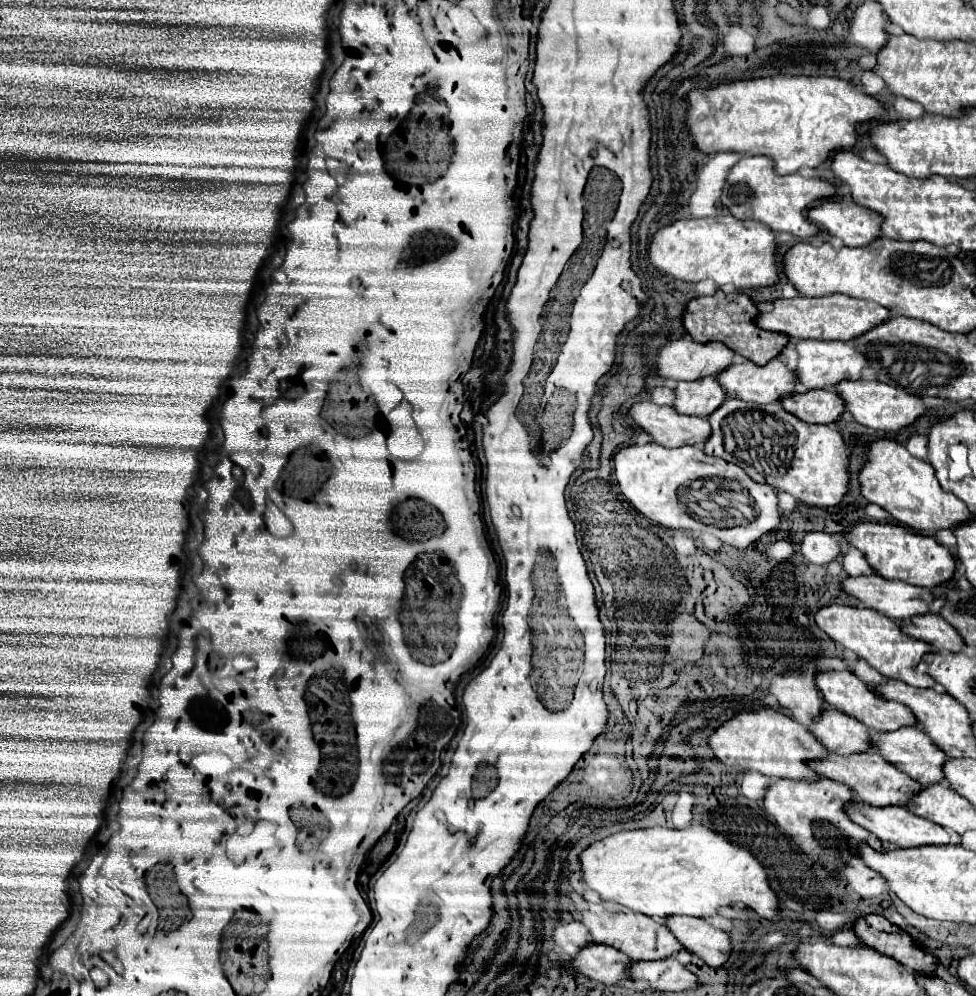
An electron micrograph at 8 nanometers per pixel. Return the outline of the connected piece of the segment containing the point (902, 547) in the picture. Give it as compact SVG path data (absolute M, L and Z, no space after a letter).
M859 523L847 535L847 541L867 555L869 565L885 579L903 581L909 585L933 589L953 579L955 559L951 551L939 545L933 537L919 535L895 523Z

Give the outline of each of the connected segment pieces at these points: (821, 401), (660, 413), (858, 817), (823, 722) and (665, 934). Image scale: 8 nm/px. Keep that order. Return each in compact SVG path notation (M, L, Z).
M809 391L793 395L793 399L785 399L781 405L795 417L819 425L835 423L845 413L845 401L837 391Z
M651 401L633 405L631 417L663 447L705 445L711 435L707 419L681 415L673 407L661 407Z
M851 803L849 805L849 817L853 817L857 825L865 827L873 835L877 835L883 843L893 845L895 849L909 849L909 847L921 847L921 845L947 845L951 839L951 835L945 827L913 815L907 807L877 809L877 807L865 807L861 803Z
M831 707L819 715L815 725L811 725L811 733L821 745L839 755L867 753L873 749L873 733L857 719Z
M609 901L583 911L583 925L587 925L595 943L605 943L617 951L625 951L625 955L629 955L633 961L659 961L685 949L665 925Z

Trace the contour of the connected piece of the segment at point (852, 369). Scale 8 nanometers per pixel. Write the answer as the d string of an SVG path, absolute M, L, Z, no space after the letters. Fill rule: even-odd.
M799 341L797 343L799 365L797 375L807 389L829 389L841 381L861 379L861 371L867 367L865 355L861 355L851 343L821 343L821 341Z

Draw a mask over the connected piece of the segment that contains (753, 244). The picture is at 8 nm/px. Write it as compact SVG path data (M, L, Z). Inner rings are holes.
M703 217L685 219L673 225L665 225L657 231L651 243L651 263L681 281L705 281L713 279L719 287L733 285L735 289L755 289L771 287L779 283L779 263L777 263L779 243L775 241L773 229L765 223L755 223L751 219L737 221L733 217Z

